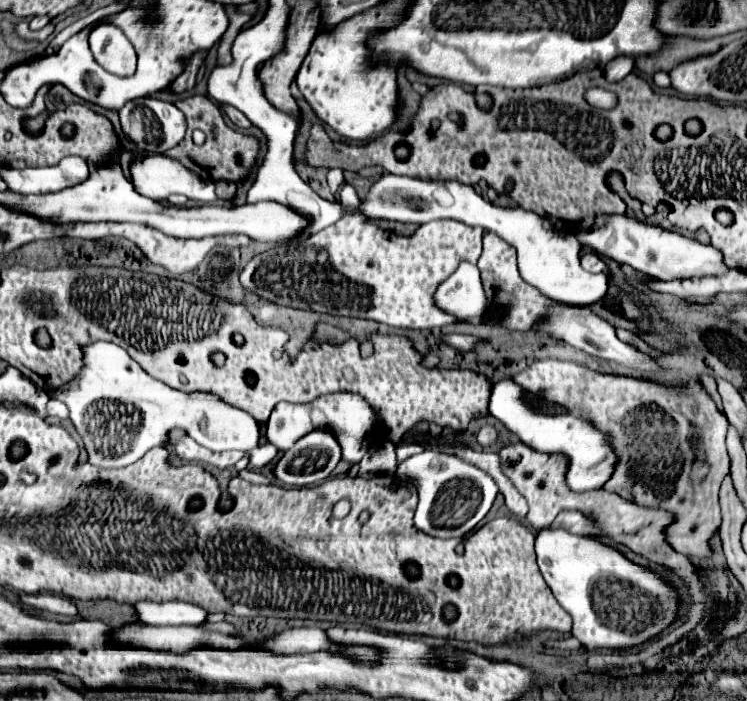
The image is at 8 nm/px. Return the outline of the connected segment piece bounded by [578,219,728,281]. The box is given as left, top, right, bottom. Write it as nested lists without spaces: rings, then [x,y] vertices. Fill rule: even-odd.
[[[600,219],[592,225],[590,231],[578,233],[580,243],[594,249],[608,259],[614,259],[620,265],[630,265],[632,269],[646,273],[654,279],[672,281],[672,279],[692,279],[692,277],[708,277],[708,275],[722,275],[728,267],[722,261],[722,253],[712,245],[702,245],[694,239],[688,239],[680,233],[666,231],[642,221],[628,221],[626,225],[610,225]]]

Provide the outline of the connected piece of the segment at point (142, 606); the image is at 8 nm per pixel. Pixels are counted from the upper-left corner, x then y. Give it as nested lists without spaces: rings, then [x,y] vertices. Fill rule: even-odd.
[[[164,601],[164,603],[134,603],[136,617],[144,625],[202,625],[206,621],[206,611],[200,605],[184,601]]]

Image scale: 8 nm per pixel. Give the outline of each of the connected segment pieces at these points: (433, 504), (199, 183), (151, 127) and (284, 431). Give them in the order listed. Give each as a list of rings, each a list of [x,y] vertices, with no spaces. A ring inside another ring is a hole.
[[[430,449],[402,461],[396,469],[396,475],[412,483],[418,491],[418,511],[414,515],[414,525],[422,533],[440,539],[464,537],[470,533],[486,517],[498,495],[498,485],[490,479],[488,473],[462,461],[456,455]]]
[[[148,155],[144,161],[132,163],[130,165],[130,173],[132,173],[132,183],[134,183],[136,191],[140,195],[146,195],[146,197],[154,199],[154,201],[164,201],[172,193],[186,195],[188,199],[200,201],[200,203],[214,203],[214,201],[218,201],[218,197],[214,193],[214,181],[202,179],[198,173],[186,169],[180,161],[174,161],[170,157]]]
[[[140,97],[140,99],[126,103],[118,111],[118,117],[120,117],[122,131],[128,137],[128,145],[132,149],[138,149],[138,151],[152,151],[152,153],[168,151],[174,145],[178,145],[184,139],[184,133],[186,133],[184,113],[174,103],[160,101],[160,99],[154,99],[154,97]]]
[[[342,393],[342,395],[326,395],[316,399],[314,403],[278,403],[276,409],[272,411],[268,425],[266,425],[266,439],[272,443],[278,451],[288,451],[300,437],[308,435],[314,429],[324,429],[330,431],[342,449],[342,461],[357,464],[367,453],[369,446],[367,436],[374,427],[374,411],[360,399],[358,395],[352,393]]]

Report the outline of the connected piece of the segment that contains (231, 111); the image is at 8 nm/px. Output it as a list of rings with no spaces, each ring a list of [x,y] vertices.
[[[220,103],[220,109],[228,115],[228,119],[236,125],[236,127],[240,127],[240,129],[248,129],[252,123],[246,119],[246,115],[244,113],[240,113],[236,107],[232,107],[232,105],[228,105],[228,103]]]

